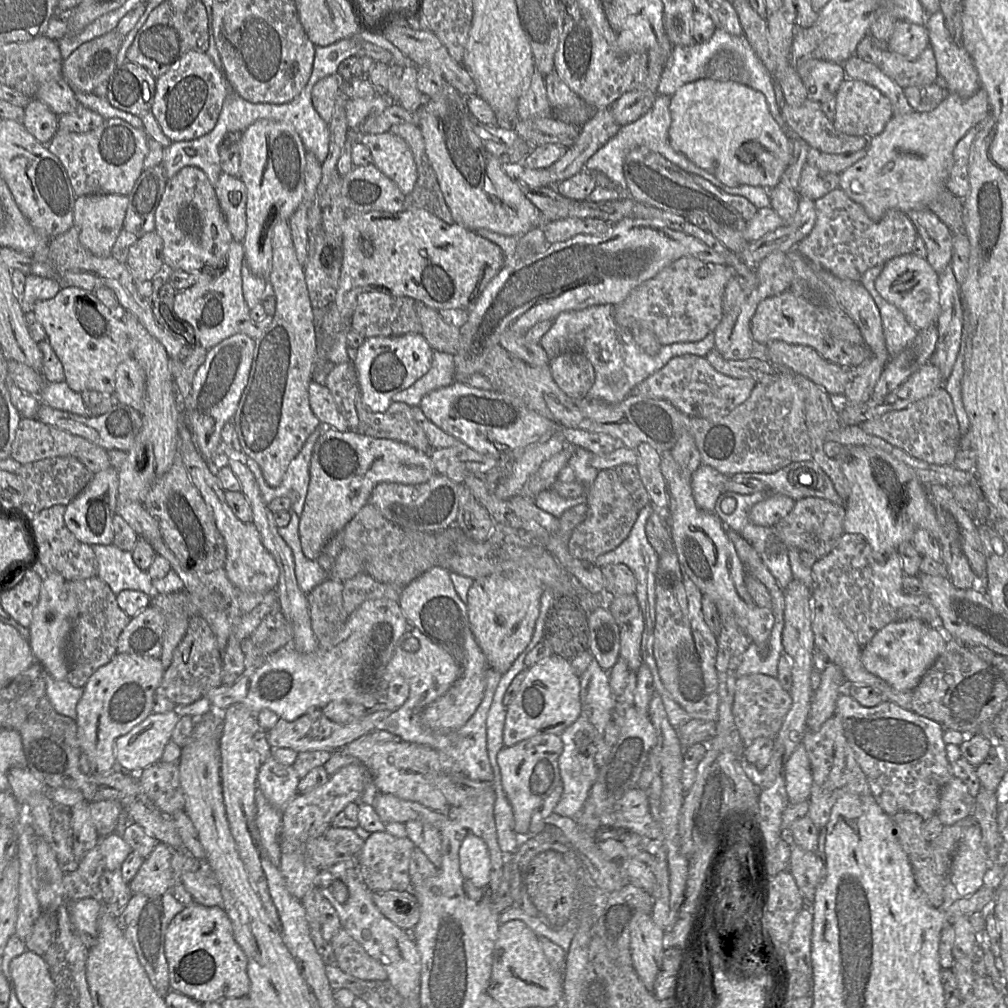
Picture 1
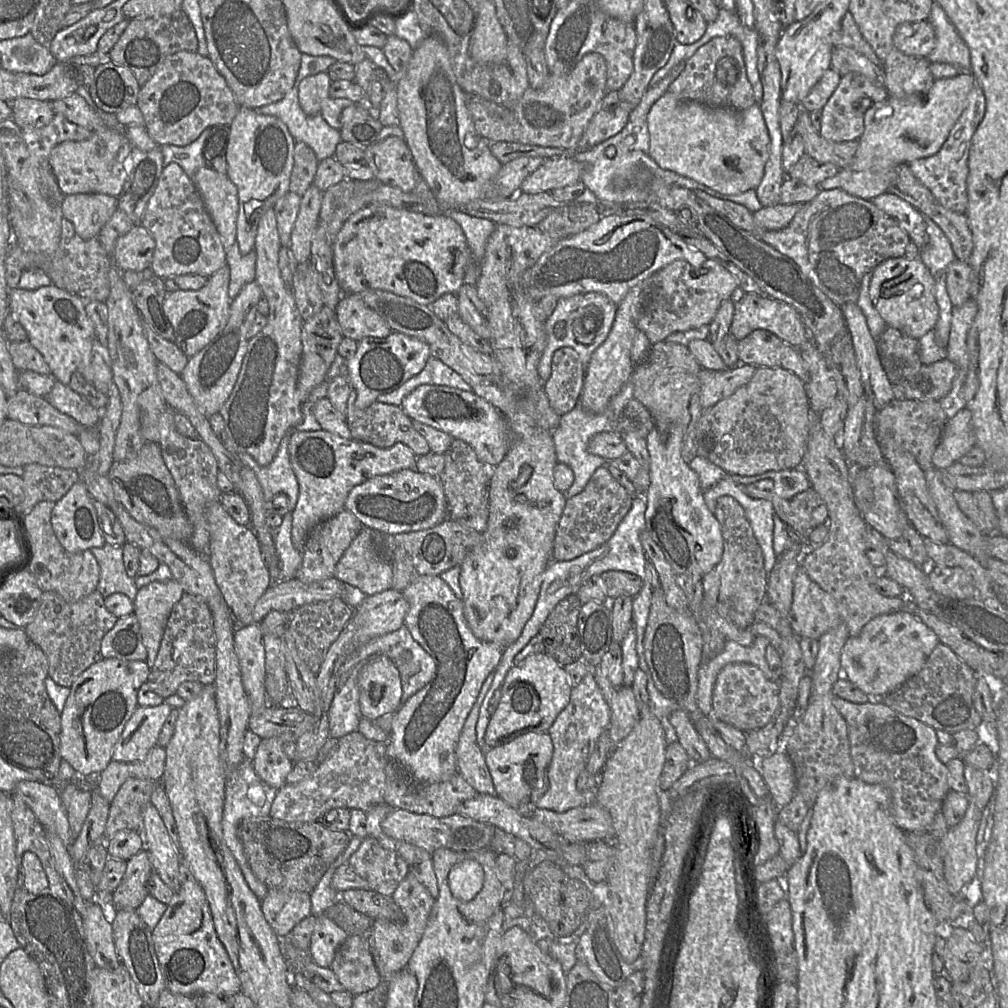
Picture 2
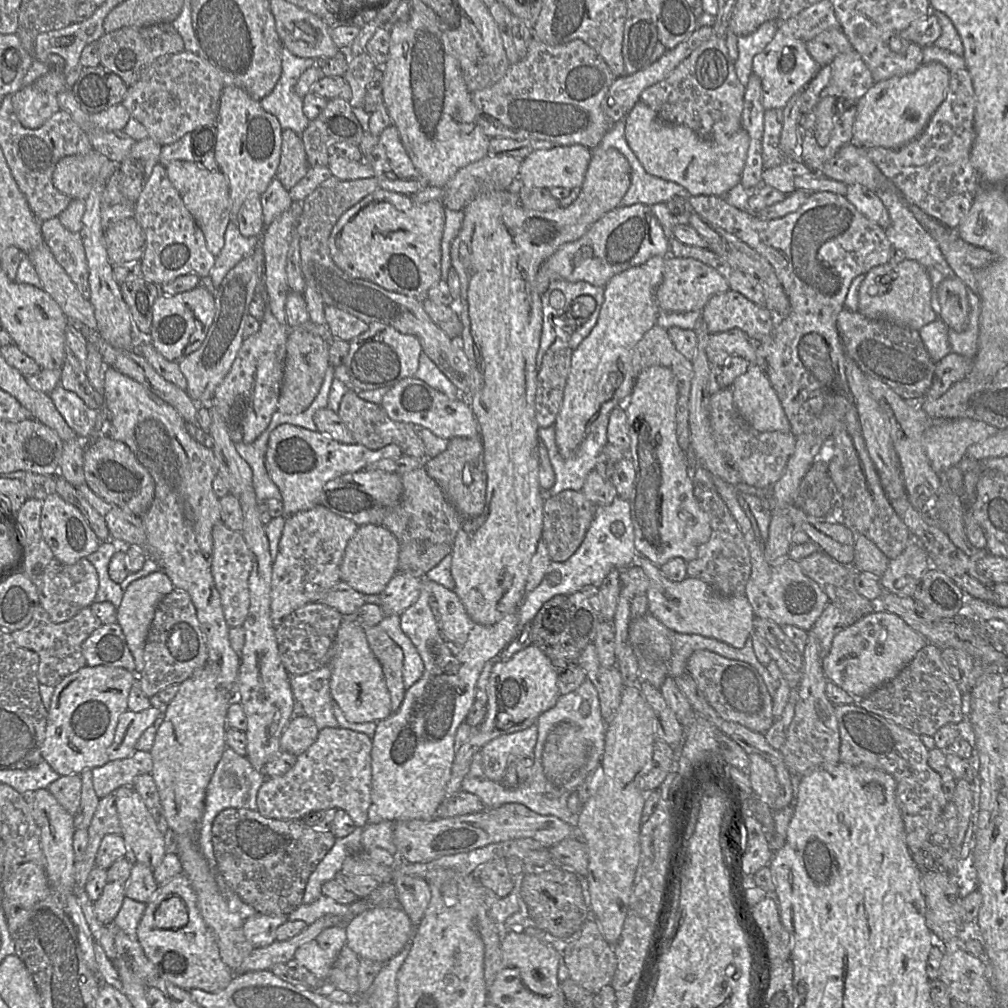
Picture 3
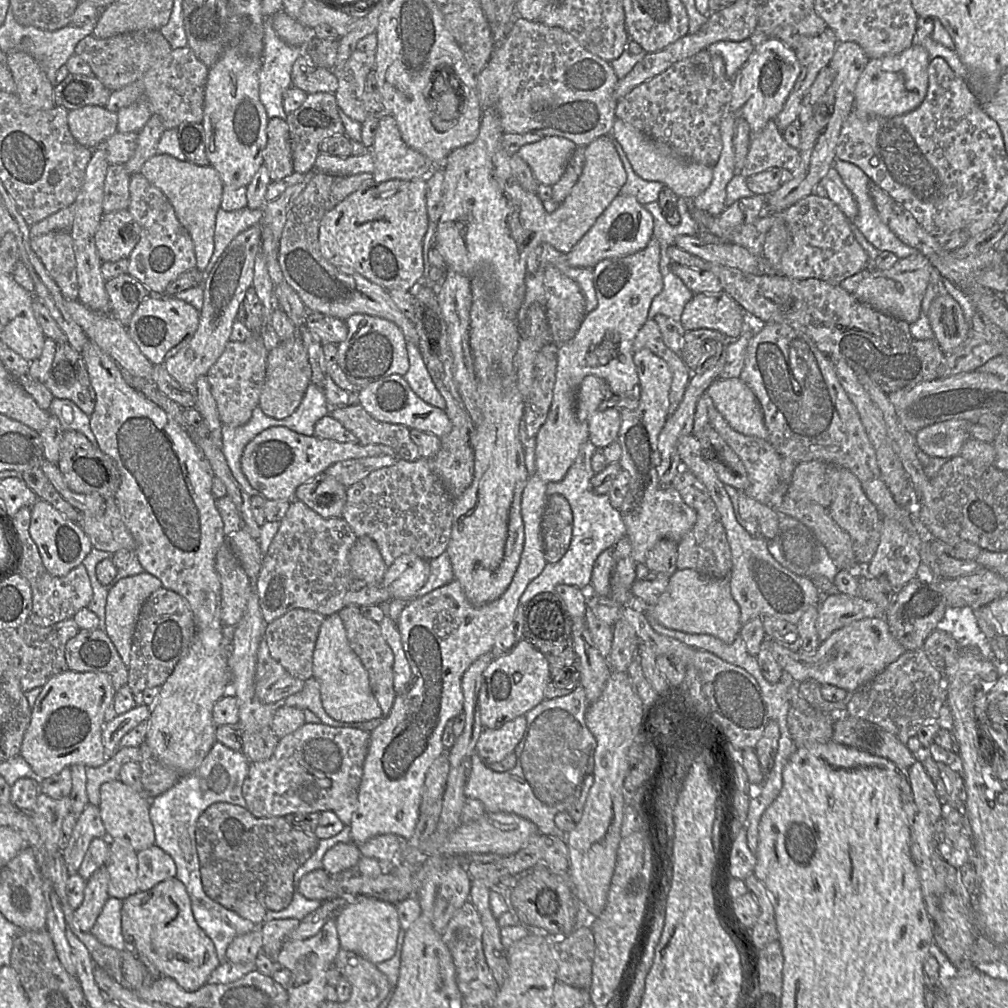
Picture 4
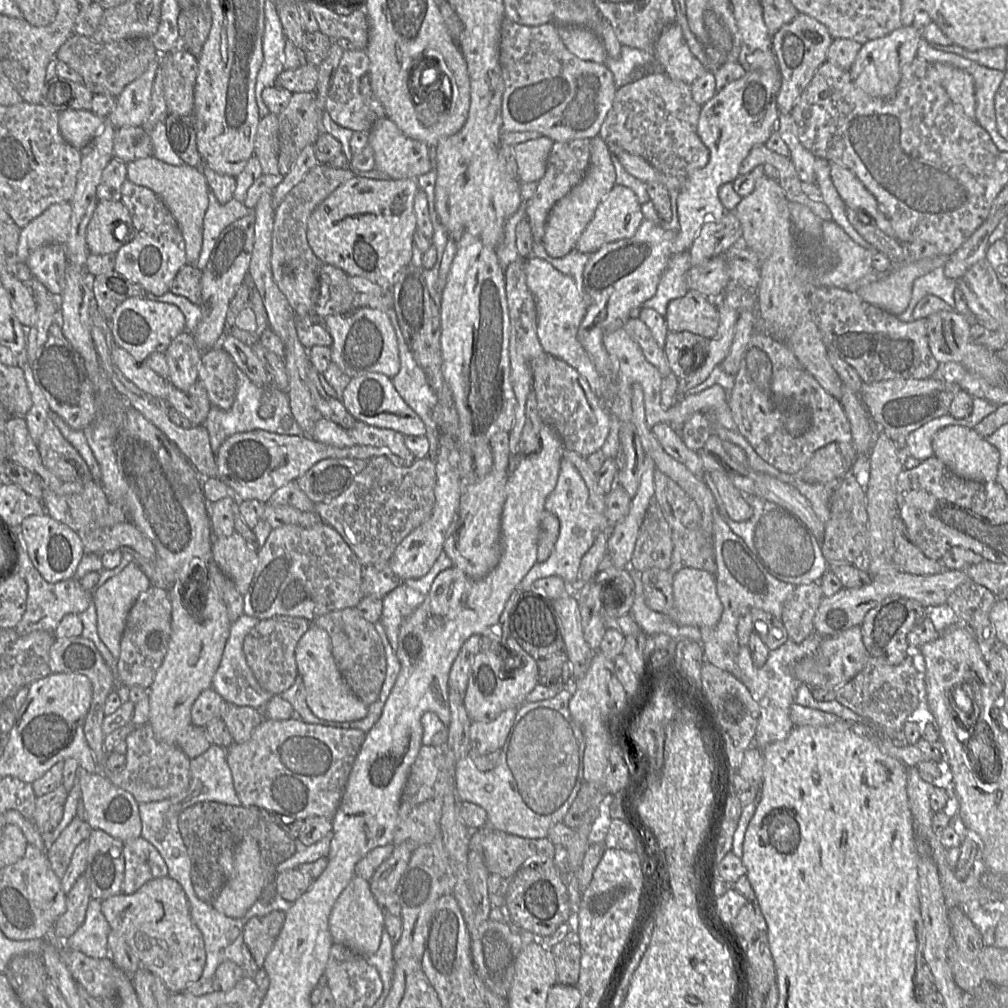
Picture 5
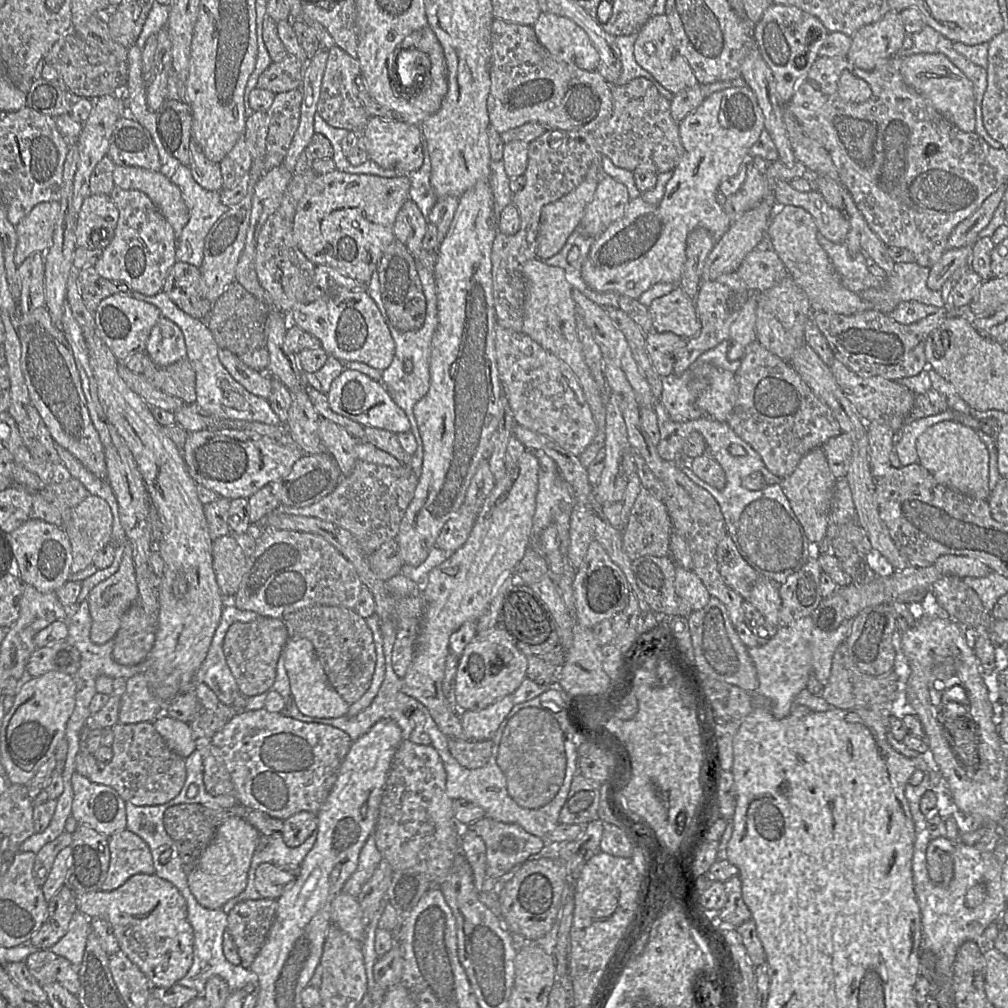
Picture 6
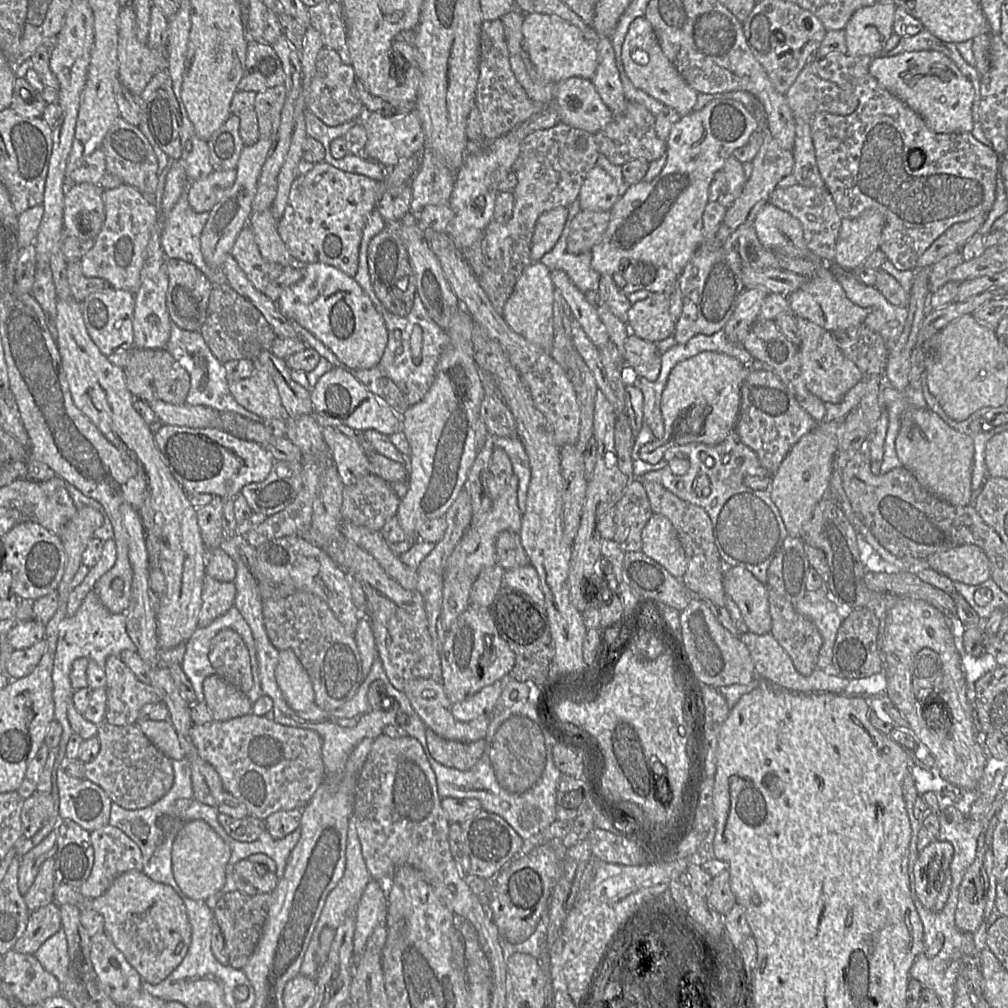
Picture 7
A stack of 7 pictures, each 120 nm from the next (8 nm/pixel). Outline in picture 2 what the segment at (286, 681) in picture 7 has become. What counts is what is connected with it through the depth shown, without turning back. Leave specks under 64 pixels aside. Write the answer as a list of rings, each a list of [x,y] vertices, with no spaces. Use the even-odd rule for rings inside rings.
[[[385,655],[373,656],[359,677],[360,710],[363,718],[375,720],[395,713],[401,706],[403,684],[395,663]]]

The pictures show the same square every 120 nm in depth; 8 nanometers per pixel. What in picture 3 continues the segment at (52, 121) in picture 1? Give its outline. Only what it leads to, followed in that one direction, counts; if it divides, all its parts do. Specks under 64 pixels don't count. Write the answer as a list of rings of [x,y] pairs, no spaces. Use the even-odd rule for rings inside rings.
[[[34,84],[21,88],[11,99],[17,119],[28,129],[41,127],[60,110],[57,95],[42,92]]]

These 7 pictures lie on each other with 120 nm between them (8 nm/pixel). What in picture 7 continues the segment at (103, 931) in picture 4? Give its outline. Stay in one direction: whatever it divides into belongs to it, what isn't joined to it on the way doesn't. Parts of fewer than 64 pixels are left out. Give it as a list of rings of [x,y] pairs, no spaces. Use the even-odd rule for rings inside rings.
[[[62,929],[48,938],[34,955],[43,968],[53,974],[61,985],[66,982],[69,953],[66,934]]]

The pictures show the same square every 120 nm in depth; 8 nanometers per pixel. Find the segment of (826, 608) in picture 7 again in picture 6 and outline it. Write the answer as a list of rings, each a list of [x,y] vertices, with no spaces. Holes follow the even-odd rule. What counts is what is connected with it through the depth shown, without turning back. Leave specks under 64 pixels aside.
[[[811,616],[795,620],[789,625],[778,624],[777,633],[767,643],[747,647],[758,679],[758,688],[748,692],[769,699],[770,711],[776,719],[790,715],[794,698],[807,687],[810,676],[814,676],[821,683],[829,680],[834,653],[849,636],[851,623],[852,621],[845,622],[833,631],[819,628]]]

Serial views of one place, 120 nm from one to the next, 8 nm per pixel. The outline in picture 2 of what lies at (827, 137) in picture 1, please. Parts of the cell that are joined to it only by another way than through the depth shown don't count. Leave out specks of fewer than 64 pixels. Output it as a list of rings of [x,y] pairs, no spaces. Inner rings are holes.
[[[802,110],[794,124],[804,142],[805,154],[820,163],[831,163],[840,170],[848,168],[859,147],[858,140],[833,142],[824,138],[812,123],[810,112]]]

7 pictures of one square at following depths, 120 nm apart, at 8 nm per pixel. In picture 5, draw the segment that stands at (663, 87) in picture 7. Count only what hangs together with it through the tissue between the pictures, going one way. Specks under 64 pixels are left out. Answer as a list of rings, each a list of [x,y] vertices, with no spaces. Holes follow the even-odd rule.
[[[676,20],[659,35],[653,46],[652,55],[655,65],[675,81],[692,84],[706,71],[691,52]]]

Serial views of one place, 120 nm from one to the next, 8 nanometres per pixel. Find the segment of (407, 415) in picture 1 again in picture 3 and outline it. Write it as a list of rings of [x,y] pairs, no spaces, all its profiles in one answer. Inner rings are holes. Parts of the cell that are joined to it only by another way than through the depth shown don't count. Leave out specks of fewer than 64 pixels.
[[[349,389],[337,411],[339,417],[356,439],[356,444],[361,444],[371,450],[379,450],[387,445],[395,444],[401,448],[404,455],[427,460],[425,444],[413,430],[413,425],[416,424],[392,420],[380,404],[365,401],[357,393],[357,390]]]

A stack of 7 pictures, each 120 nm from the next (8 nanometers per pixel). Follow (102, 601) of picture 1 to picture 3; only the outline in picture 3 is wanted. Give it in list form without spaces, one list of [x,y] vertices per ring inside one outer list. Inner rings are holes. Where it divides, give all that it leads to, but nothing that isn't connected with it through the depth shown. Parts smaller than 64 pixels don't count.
[[[38,605],[33,612],[30,622],[22,629],[12,631],[14,642],[20,647],[32,650],[39,656],[37,678],[39,683],[51,687],[57,686],[66,676],[86,666],[82,654],[83,642],[103,624],[93,613],[90,606],[80,610],[71,619],[54,623],[50,620],[45,609]]]

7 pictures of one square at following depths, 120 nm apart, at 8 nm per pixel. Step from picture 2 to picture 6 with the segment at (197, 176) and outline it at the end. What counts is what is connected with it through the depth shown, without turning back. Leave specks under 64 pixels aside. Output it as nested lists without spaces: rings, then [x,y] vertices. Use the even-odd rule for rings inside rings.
[[[116,166],[113,171],[115,186],[145,193],[174,229],[176,238],[188,223],[188,209],[181,191],[160,171],[135,166]]]

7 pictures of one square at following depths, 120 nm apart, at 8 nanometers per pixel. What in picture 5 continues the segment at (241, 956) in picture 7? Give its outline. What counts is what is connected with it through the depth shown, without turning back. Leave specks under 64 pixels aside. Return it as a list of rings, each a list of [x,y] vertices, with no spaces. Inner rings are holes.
[[[274,910],[263,916],[251,917],[244,925],[243,939],[256,964],[262,968],[265,958],[270,952],[285,921],[285,912]]]

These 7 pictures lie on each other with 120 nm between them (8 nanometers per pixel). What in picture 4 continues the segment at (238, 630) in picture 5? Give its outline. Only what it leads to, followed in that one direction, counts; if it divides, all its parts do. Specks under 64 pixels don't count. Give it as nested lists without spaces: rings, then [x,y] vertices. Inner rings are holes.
[[[265,640],[258,650],[255,672],[255,694],[266,704],[283,701],[288,696],[300,692],[305,680],[292,676],[270,655]]]

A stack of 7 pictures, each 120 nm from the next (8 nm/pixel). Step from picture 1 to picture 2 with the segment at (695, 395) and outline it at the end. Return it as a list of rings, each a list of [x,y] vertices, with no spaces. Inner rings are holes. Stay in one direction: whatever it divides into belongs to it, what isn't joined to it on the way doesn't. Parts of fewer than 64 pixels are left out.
[[[737,364],[724,371],[701,368],[699,372],[701,407],[712,407],[731,396],[751,380],[755,370],[751,364]]]

